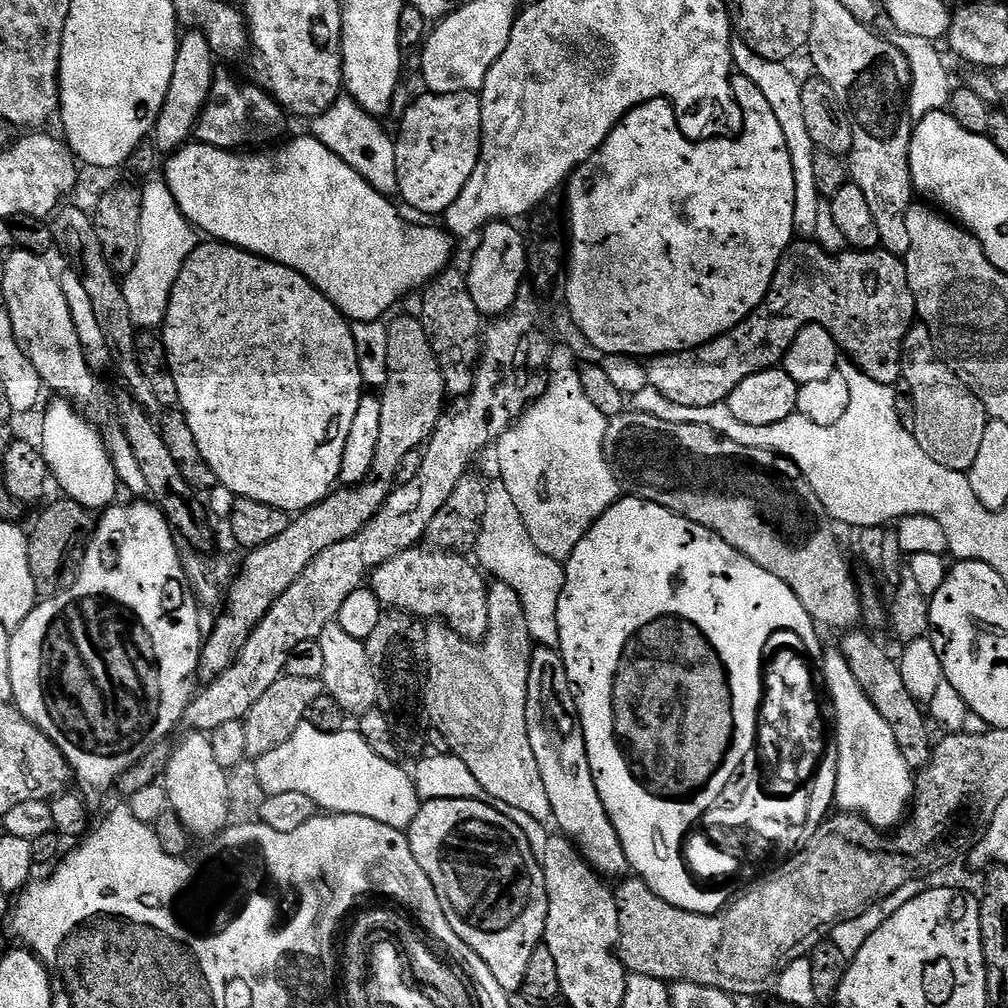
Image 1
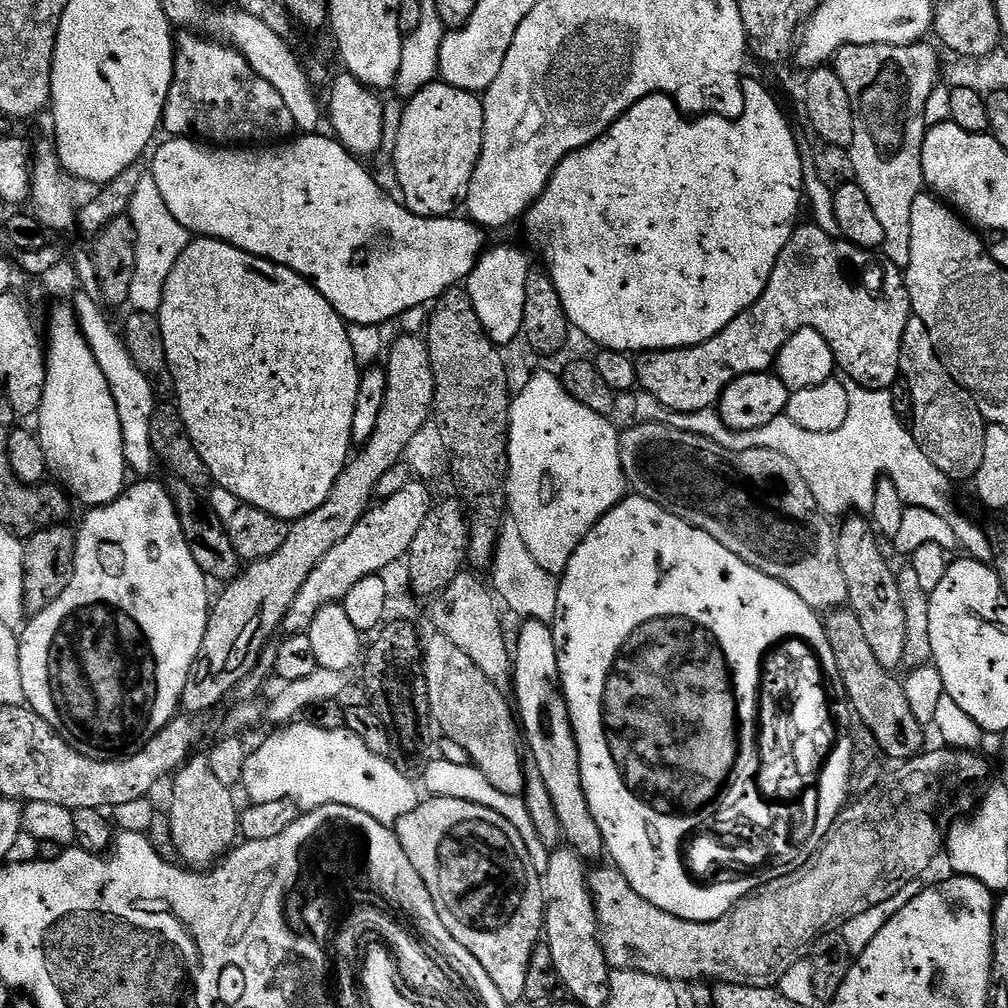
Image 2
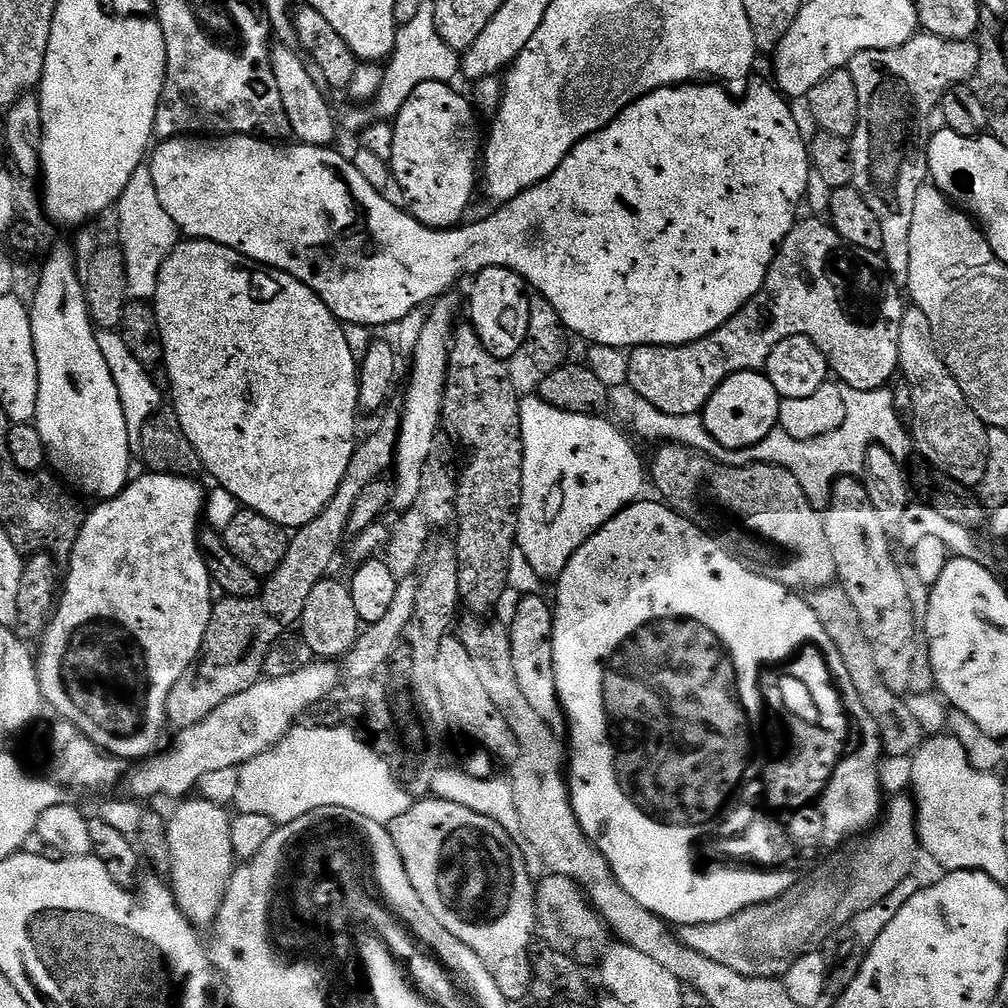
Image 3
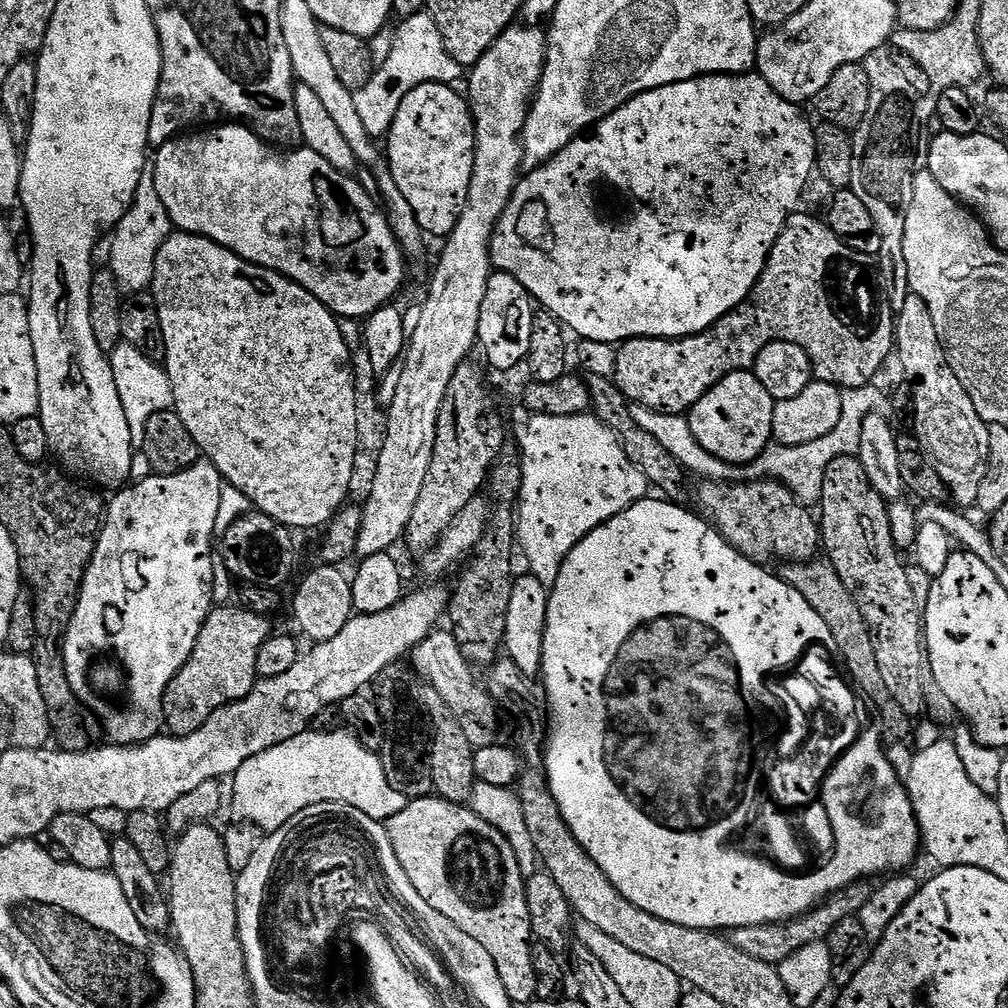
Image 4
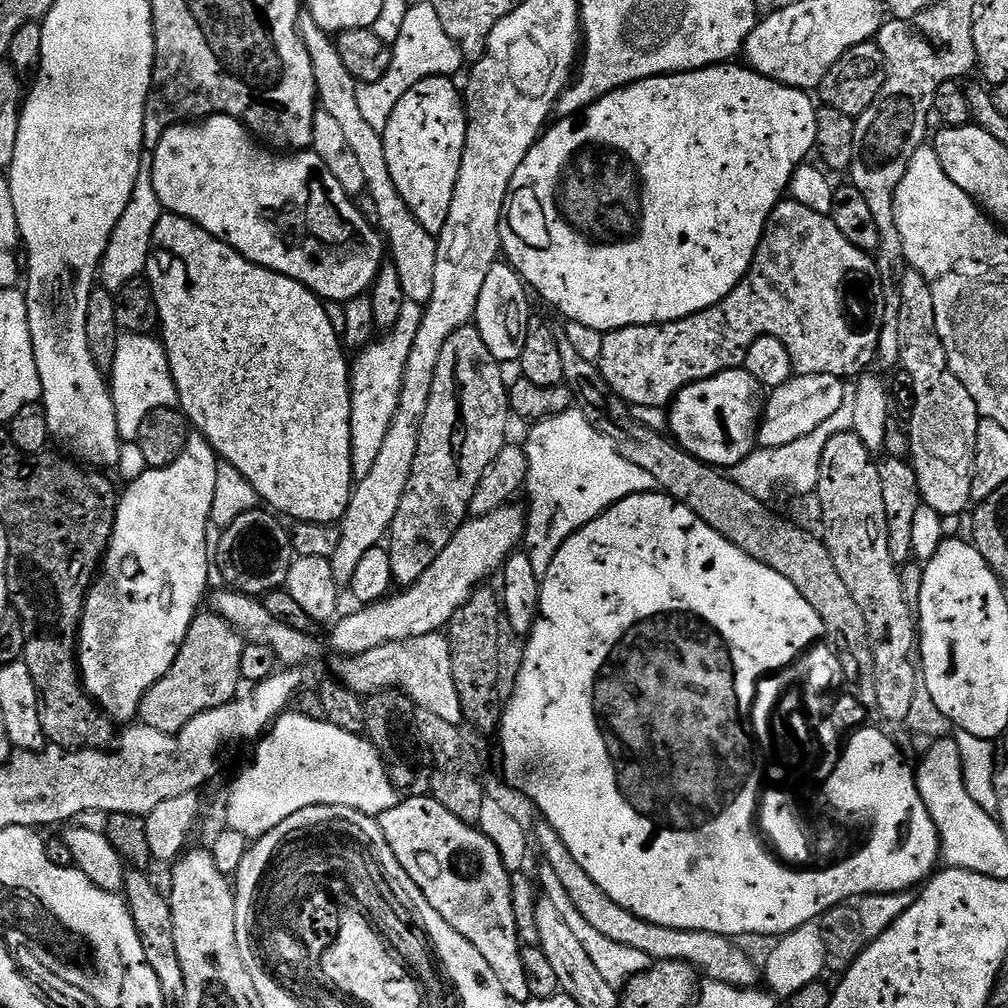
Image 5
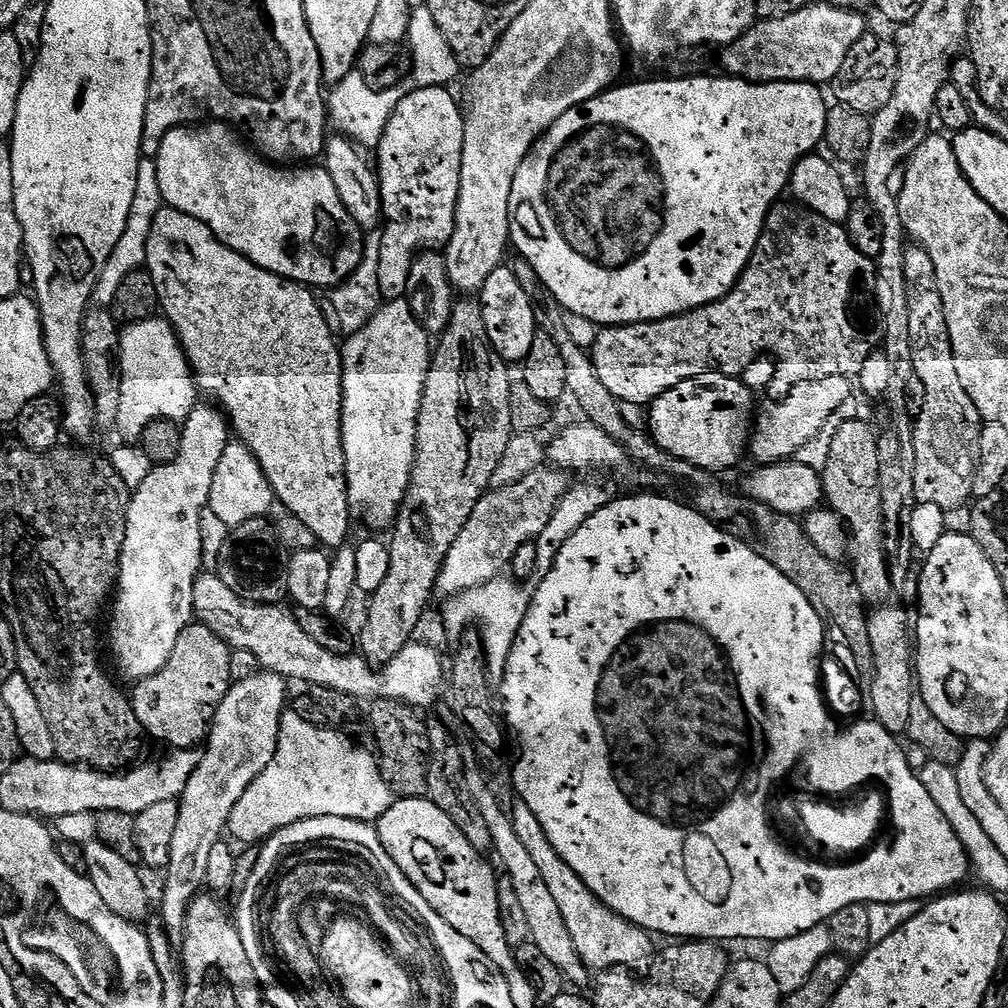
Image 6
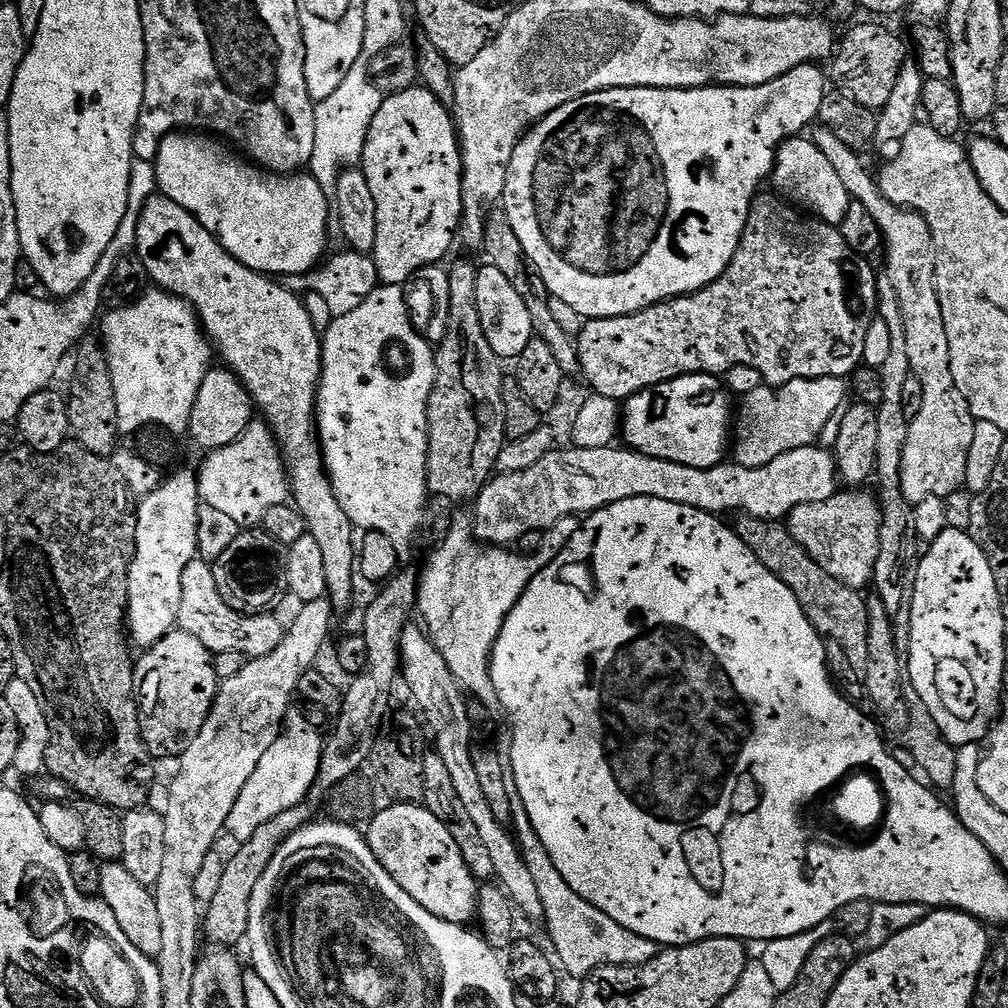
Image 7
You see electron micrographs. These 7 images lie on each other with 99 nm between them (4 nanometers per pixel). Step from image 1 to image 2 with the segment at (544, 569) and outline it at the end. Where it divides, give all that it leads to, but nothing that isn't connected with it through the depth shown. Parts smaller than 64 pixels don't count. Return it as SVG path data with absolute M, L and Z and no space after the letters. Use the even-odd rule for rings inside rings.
M508 522L501 527L490 575L492 575L491 587L507 611L509 608L510 611L517 612L524 620L552 622L557 619L558 590L560 589L557 577L542 570L542 566L534 562L530 550L526 550L526 542L522 542L522 533L514 523Z

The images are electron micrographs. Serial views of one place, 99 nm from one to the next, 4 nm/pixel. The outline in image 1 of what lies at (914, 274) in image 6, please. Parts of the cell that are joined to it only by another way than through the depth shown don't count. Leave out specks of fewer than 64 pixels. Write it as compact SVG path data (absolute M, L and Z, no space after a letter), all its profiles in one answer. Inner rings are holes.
M913 323L906 334L902 380L907 391L912 393L916 407L914 435L918 446L922 446L934 462L942 462L942 466L950 470L968 473L978 458L978 450L982 450L982 437L986 435L990 417L978 397L948 369L932 338L932 331L925 324Z

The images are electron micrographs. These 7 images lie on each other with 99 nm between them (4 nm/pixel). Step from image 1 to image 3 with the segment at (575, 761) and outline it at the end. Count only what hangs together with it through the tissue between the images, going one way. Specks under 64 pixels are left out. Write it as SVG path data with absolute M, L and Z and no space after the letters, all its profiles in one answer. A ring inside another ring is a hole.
M543 595L520 596L516 613L510 623L510 650L514 654L514 674L518 674L518 686L522 695L530 701L538 718L546 722L557 734L566 728L564 708L558 698L558 682L554 678L554 650L552 649L552 617L554 608L543 600Z

